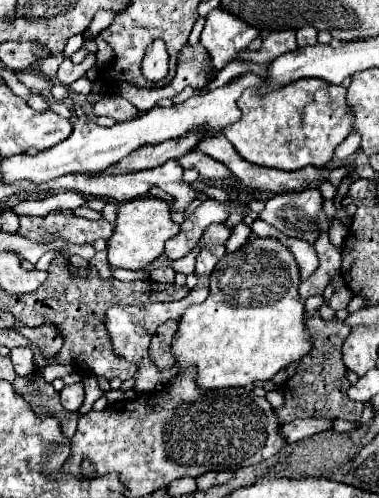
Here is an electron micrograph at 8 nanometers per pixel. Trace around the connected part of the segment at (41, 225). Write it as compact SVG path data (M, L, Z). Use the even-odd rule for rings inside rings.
M52 211L46 217L22 217L18 227L18 235L36 243L48 243L60 237L70 243L86 245L98 239L108 241L112 233L114 233L112 223L104 219L88 221L76 217L72 211Z

